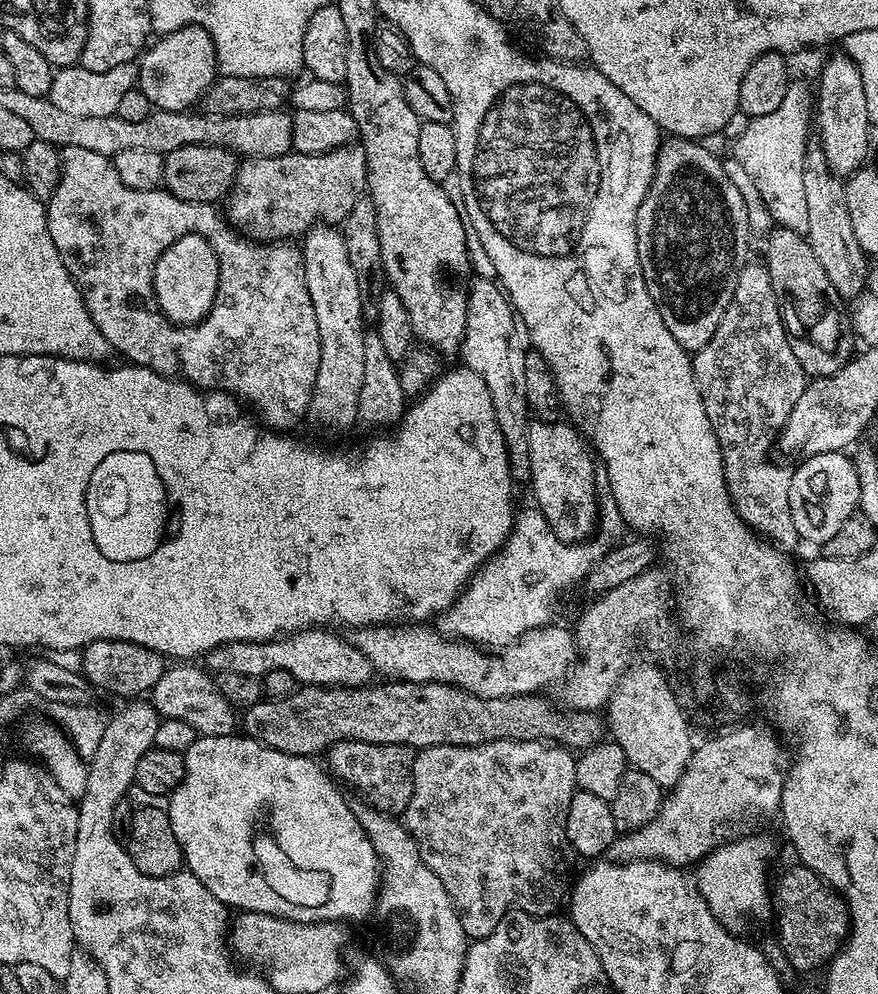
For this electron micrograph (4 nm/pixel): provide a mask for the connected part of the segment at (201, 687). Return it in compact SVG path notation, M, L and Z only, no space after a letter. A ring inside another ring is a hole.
M176 662L165 667L162 678L158 678L150 693L152 707L163 719L178 718L182 722L190 722L190 726L194 726L201 736L233 735L238 728L237 709L222 694L222 690L218 690L216 680L203 667L200 669L196 666L192 662Z

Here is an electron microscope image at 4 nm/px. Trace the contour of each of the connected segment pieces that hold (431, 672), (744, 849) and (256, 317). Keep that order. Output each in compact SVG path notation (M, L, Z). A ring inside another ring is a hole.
M404 622L399 626L369 626L357 628L351 633L351 643L359 648L361 654L372 663L377 673L385 672L385 677L397 681L438 682L452 684L467 692L473 692L478 698L506 698L507 696L531 696L539 693L540 688L548 688L551 684L559 685L567 677L570 669L578 660L578 645L573 633L557 626L531 628L522 634L513 644L507 644L503 650L485 650L471 642L459 638L449 638L443 631L428 628L424 622Z
M741 836L739 840L725 842L719 848L712 849L703 860L695 865L694 883L700 889L704 901L710 906L714 918L722 927L733 934L740 934L751 920L764 920L773 915L774 896L770 891L770 876L768 880L768 863L776 852L776 844L768 836Z
M66 146L60 149L60 177L58 178L58 186L54 190L54 194L46 201L48 210L48 225L50 226L50 238L54 238L54 246L58 246L58 254L62 258L62 262L66 266L66 270L72 275L72 280L78 286L78 290L82 294L82 298L86 302L86 310L90 314L90 318L94 318L94 324L98 326L98 330L102 330L102 334L106 338L109 349L113 353L121 352L124 355L125 361L137 364L139 368L149 368L158 374L175 378L177 380L185 380L187 384L192 384L198 390L215 390L217 392L226 392L236 397L237 400L243 402L255 415L258 417L259 423L268 430L292 430L292 427L299 422L300 419L305 419L308 404L312 401L312 387L314 386L314 378L318 374L318 362L320 361L320 339L318 338L318 318L314 318L314 306L310 302L310 290L306 290L306 274L304 273L304 254L303 251L295 243L292 242L257 242L248 239L246 236L240 235L227 219L222 215L221 209L216 204L199 204L198 202L186 202L182 198L174 198L174 194L170 194L163 187L155 188L154 190L133 190L132 187L126 186L126 182L122 182L122 178L118 178L118 170L114 170L111 159L102 154L97 154L94 150L86 150L83 146ZM177 244L176 252L180 256L176 256L168 264L168 269L161 274L160 292L164 296L168 296L168 301L164 305L160 305L160 300L156 297L156 267L160 264L160 259L164 256L164 251L167 248L172 248ZM204 264L218 264L218 271L208 272L208 268L204 268ZM215 288L217 293L214 294L213 305L210 308L200 308L198 304L208 304L208 292L212 292ZM172 320L192 320L189 324L175 324Z

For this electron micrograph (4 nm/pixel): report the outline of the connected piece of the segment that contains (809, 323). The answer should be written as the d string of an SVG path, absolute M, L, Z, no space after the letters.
M776 226L767 233L766 240L768 249L765 250L762 260L770 274L770 282L776 288L784 317L784 329L788 331L788 341L794 350L794 358L798 358L805 377L829 376L842 370L842 366L846 366L854 355L852 317L844 297L838 294L838 290L834 290L830 278L826 278L826 270L822 270L814 250L810 250L807 235Z

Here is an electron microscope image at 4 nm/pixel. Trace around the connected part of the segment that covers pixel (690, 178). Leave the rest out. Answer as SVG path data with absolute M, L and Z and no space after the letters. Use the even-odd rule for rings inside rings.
M668 138L660 145L660 153L656 156L656 173L652 179L650 190L646 198L642 198L642 206L638 206L636 215L636 241L638 242L638 258L642 266L642 274L646 286L650 290L650 298L658 306L662 314L662 322L666 322L666 330L678 338L678 342L689 354L694 354L706 342L714 338L714 330L718 330L718 322L722 322L722 314L726 314L726 306L730 306L730 298L734 298L734 286L738 286L738 274L742 274L744 265L749 263L748 256L748 236L750 229L748 227L748 215L746 214L746 202L742 202L742 194L738 194L734 182L726 178L726 170L723 163L710 150L704 148L703 143L686 140L683 138Z

